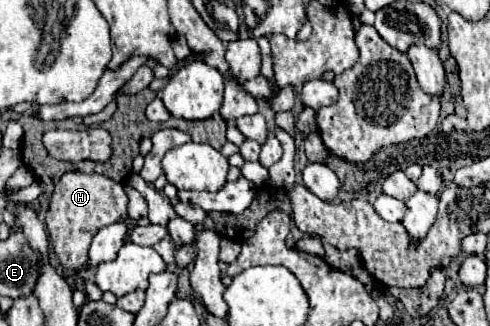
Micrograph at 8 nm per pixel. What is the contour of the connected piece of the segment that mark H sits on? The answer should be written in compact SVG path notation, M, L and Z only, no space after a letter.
M82 171L64 173L54 187L50 209L46 213L46 227L60 265L76 273L88 269L88 249L94 235L102 227L126 217L126 209L128 195L122 183L116 183L114 179L100 173L82 173Z

